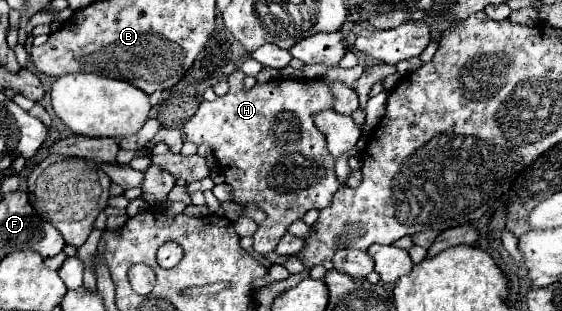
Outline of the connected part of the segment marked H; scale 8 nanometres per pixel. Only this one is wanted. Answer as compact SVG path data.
M233 72L229 76L229 92L213 102L201 102L199 110L185 122L181 128L181 140L193 142L197 146L207 144L221 172L225 174L225 182L233 188L233 198L237 204L259 202L259 208L267 214L267 220L253 234L253 250L257 254L269 254L275 250L277 242L287 234L289 224L301 220L307 210L323 210L331 204L339 182L333 172L333 158L329 158L329 150L325 146L325 136L317 130L313 116L321 110L331 110L335 106L335 92L331 88L329 78L317 80L301 80L301 78L285 78L273 80L265 84L255 84L251 90L243 90L243 74Z

